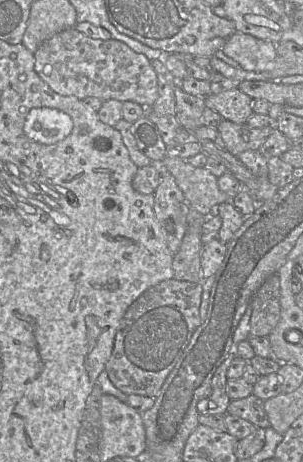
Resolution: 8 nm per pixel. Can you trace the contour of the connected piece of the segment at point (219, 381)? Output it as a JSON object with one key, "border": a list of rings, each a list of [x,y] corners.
{"border":[[[231,352],[217,369],[211,380],[211,394],[201,399],[197,404],[199,414],[226,414],[231,401],[227,394],[227,371],[237,353]]]}

